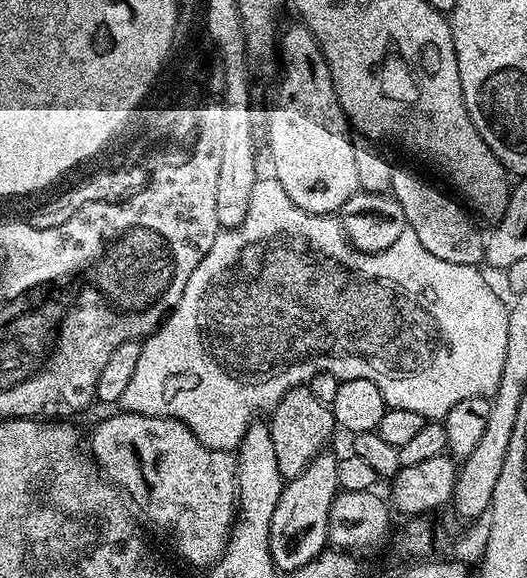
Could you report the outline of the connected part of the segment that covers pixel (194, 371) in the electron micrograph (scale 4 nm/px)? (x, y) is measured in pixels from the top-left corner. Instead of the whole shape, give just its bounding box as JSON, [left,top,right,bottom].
[120,178,509,453]

